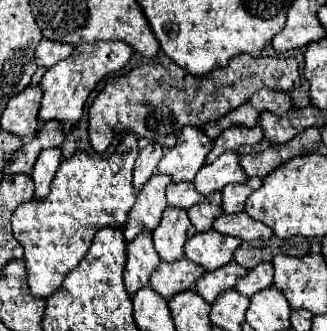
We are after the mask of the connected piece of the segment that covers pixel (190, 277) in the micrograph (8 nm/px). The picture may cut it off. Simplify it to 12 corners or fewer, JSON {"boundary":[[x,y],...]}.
{"boundary":[[189,259],[161,261],[149,285],[169,301],[205,271]]}

